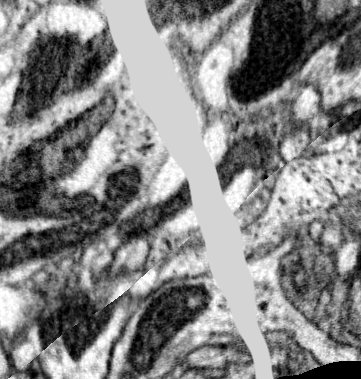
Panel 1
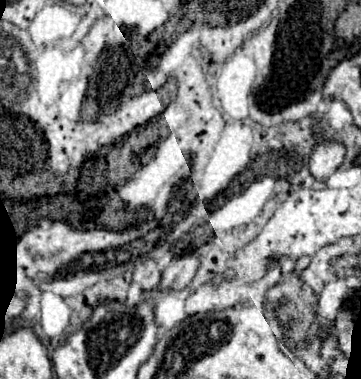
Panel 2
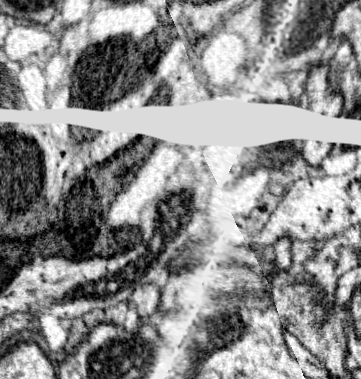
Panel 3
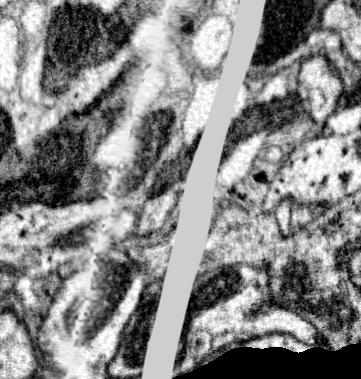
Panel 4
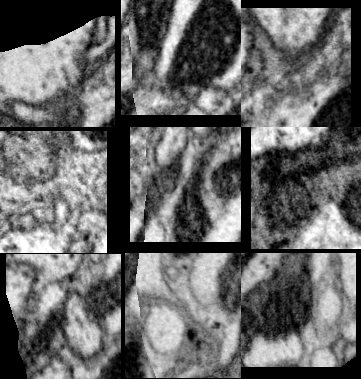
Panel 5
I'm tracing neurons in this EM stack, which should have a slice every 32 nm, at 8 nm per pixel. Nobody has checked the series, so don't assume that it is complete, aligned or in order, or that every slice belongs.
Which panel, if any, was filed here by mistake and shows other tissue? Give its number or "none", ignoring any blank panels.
none

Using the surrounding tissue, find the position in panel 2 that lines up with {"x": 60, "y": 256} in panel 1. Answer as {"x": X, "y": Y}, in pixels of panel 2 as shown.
{"x": 112, "y": 275}

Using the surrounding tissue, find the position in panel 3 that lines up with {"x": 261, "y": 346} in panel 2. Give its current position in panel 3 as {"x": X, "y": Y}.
{"x": 275, "y": 346}

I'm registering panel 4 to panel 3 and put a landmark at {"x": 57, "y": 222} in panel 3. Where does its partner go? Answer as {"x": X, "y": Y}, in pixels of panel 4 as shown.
{"x": 32, "y": 175}

